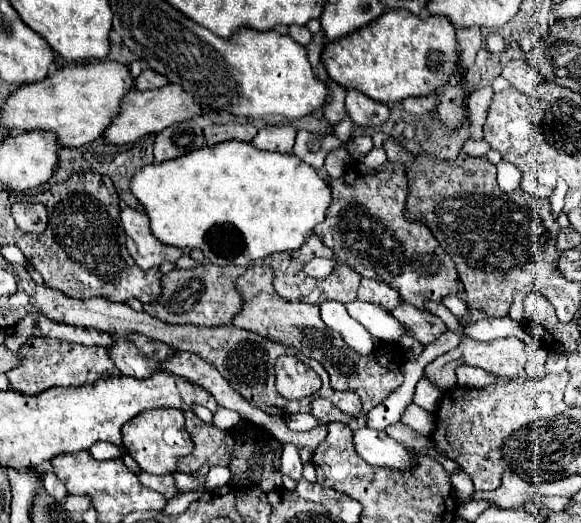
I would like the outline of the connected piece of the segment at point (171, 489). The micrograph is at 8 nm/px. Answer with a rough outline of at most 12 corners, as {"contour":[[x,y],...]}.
{"contour":[[139,474],[139,480],[167,500],[179,494],[173,476]]}

